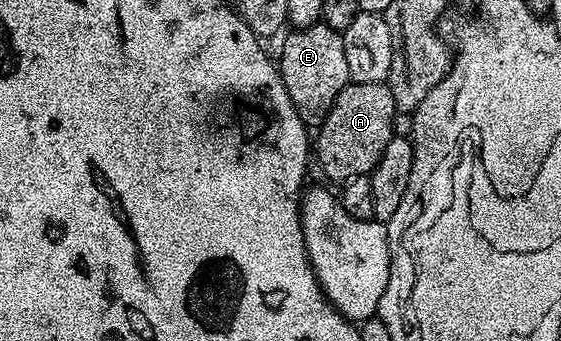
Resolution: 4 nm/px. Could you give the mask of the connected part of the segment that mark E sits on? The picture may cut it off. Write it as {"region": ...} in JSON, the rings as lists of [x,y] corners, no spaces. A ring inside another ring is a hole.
{"region":[[[324,23],[289,33],[282,38],[283,54],[277,57],[279,73],[283,77],[285,91],[289,91],[289,99],[293,99],[293,107],[303,124],[318,127],[326,119],[337,95],[341,95],[343,88],[351,81],[349,62],[345,60],[343,35]]]}

